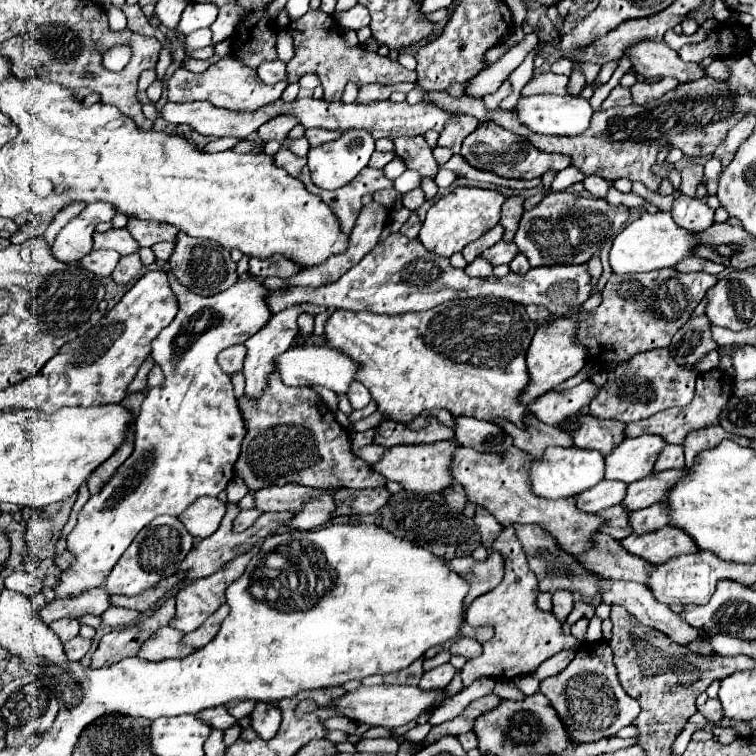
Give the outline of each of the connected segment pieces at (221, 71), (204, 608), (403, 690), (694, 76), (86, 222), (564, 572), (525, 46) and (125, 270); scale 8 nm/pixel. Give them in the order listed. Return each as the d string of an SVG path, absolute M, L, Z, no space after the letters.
M225 55L217 63L209 65L203 73L193 73L185 67L179 67L169 79L169 101L173 103L209 101L215 107L225 107L231 111L255 111L261 109L263 105L279 101L285 87L287 87L285 81L279 81L275 85L265 85L263 81L259 81L255 69L241 65L241 61L235 61L235 57L231 55Z
M253 547L249 553L229 561L227 565L223 565L217 573L213 573L211 577L203 577L203 579L197 579L193 583L189 583L187 587L183 587L179 593L177 593L177 613L171 621L171 627L183 631L183 633L189 633L189 631L195 631L199 625L203 625L203 621L217 611L219 605L225 603L225 591L227 591L227 585L231 585L231 581L237 581L241 575L243 575L243 569L247 567L247 563L251 561L251 557L257 553L257 547Z
M379 685L379 687L359 687L357 691L345 693L345 697L341 697L337 701L337 709L345 717L349 717L353 721L361 721L369 727L397 729L397 727L417 719L421 713L433 713L439 705L443 705L445 699L447 699L445 689L421 691L419 687L407 687L407 685Z
M643 41L625 51L631 57L633 71L645 79L651 77L673 77L679 83L697 81L705 75L705 67L701 63L685 63L663 41Z
M95 201L87 205L73 221L69 221L57 235L51 251L63 263L81 261L93 249L93 231L97 223L111 221L115 217L115 209L107 205L107 201Z
M513 525L513 529L517 529L517 537L523 545L523 551L527 555L529 567L531 571L537 575L539 579L539 589L541 591L571 591L571 593L581 593L587 599L601 599L599 595L599 575L587 571L573 555L567 555L555 539L551 539L551 535L543 529L539 529L539 525Z
M531 33L531 35L525 35L525 39L515 45L513 49L509 49L493 67L481 71L465 89L467 95L471 97L485 97L489 93L495 93L499 89L499 85L509 77L509 73L523 63L523 59L527 57L527 53L539 43L537 39L537 33Z
M131 253L131 255L121 257L121 261L115 267L115 271L111 273L111 277L119 285L127 285L131 279L135 279L139 275L141 269L143 269L143 263L139 259L139 253Z

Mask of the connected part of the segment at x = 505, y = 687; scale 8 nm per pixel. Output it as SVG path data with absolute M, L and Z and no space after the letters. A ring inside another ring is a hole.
M497 681L495 689L493 689L495 695L503 695L503 699L513 699L513 701L523 701L525 695L515 687L513 681Z

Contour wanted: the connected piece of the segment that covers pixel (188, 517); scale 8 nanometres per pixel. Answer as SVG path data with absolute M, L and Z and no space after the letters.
M199 497L199 501L191 503L179 515L179 521L187 527L191 535L203 539L213 535L219 529L219 523L225 513L227 513L227 507L217 497Z

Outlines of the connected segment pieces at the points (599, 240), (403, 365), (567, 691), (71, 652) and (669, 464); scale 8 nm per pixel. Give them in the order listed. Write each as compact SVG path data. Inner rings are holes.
M547 193L543 201L533 207L531 211L525 211L519 231L515 233L515 245L521 253L527 255L527 249L531 255L527 255L529 263L533 267L537 265L577 265L589 261L595 253L603 249L607 241L611 241L619 229L627 223L629 209L625 205L613 207L607 203L607 199L593 199L593 197L575 197L571 193ZM585 213L595 213L593 219L587 219Z
M475 297L475 299L455 299L443 305L437 305L429 311L423 313L403 313L403 315L375 315L369 311L359 311L359 313L351 313L351 311L333 311L331 317L325 323L325 337L327 337L327 345L333 349L339 349L343 353L347 353L349 357L353 357L353 361L357 361L361 365L359 373L357 373L357 381L361 381L373 395L375 403L377 403L377 411L385 417L385 419L393 419L397 423L411 423L415 417L419 417L423 411L427 409L447 409L449 413L453 413L455 417L477 417L483 421L495 421L495 419L505 419L505 421L515 421L515 425L523 425L525 417L531 415L529 407L523 405L519 401L521 393L525 391L527 383L529 383L529 373L527 373L527 343L531 343L533 335L535 335L535 323L527 317L525 307L511 303L511 301L503 301L503 299L491 299L491 297Z
M605 641L583 643L567 669L555 677L543 679L539 691L551 701L575 743L591 743L603 737L613 737L625 725L631 725L639 717L641 709L639 703L619 685L613 651Z
M75 637L71 641L65 643L65 655L69 657L69 661L79 661L91 647L91 639L85 639L85 637Z
M667 445L667 449L661 451L661 455L655 463L655 473L667 471L667 469L677 469L677 467L685 467L683 445Z

